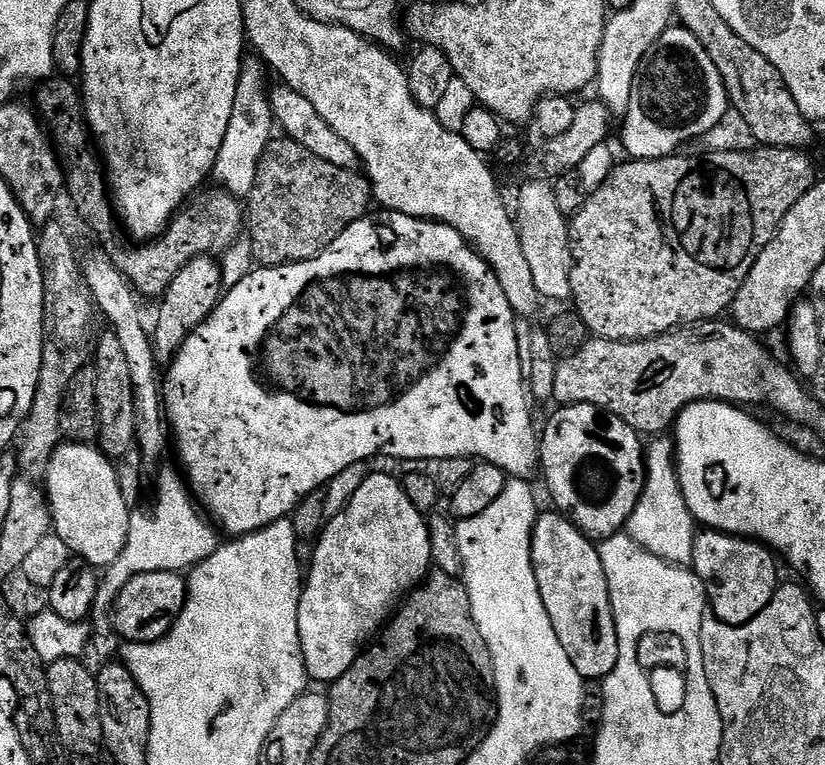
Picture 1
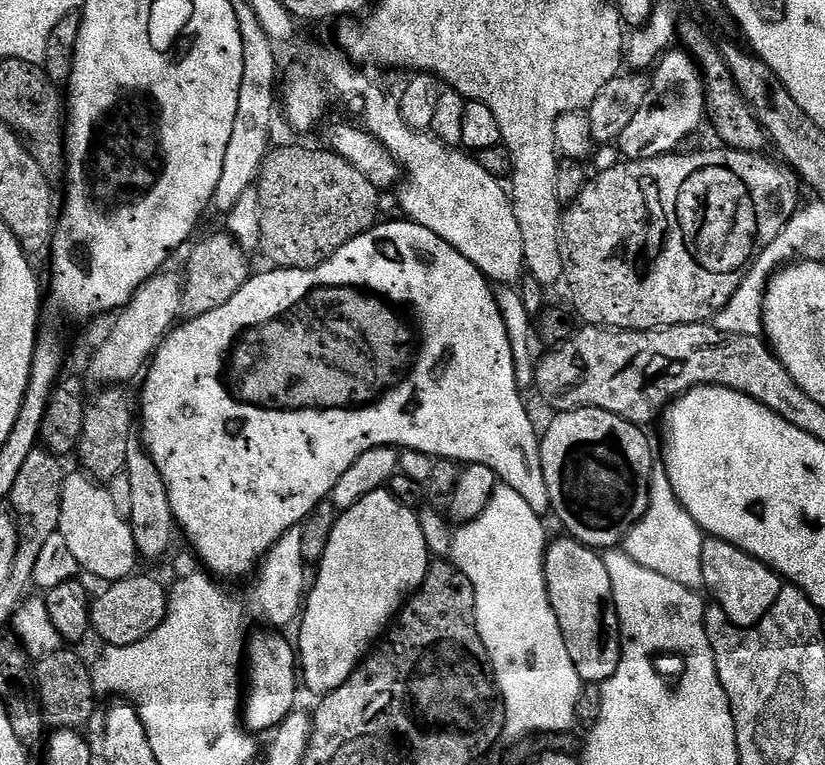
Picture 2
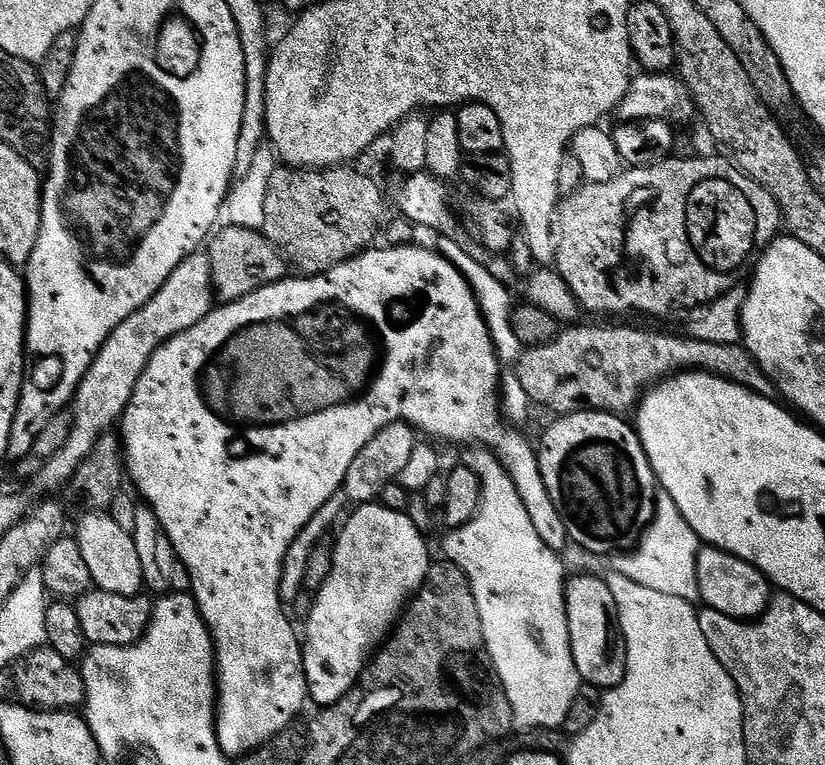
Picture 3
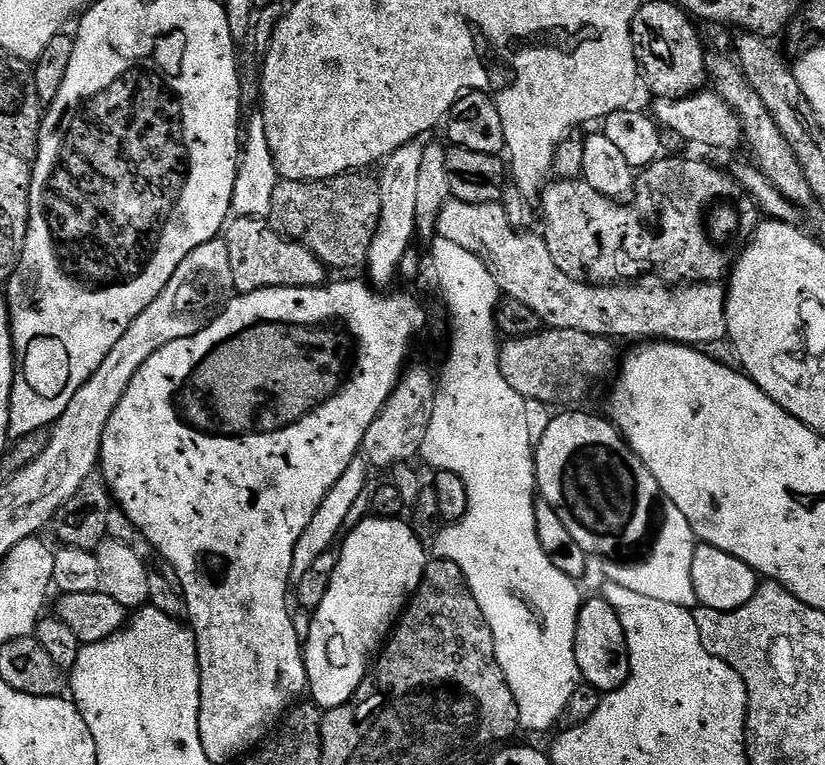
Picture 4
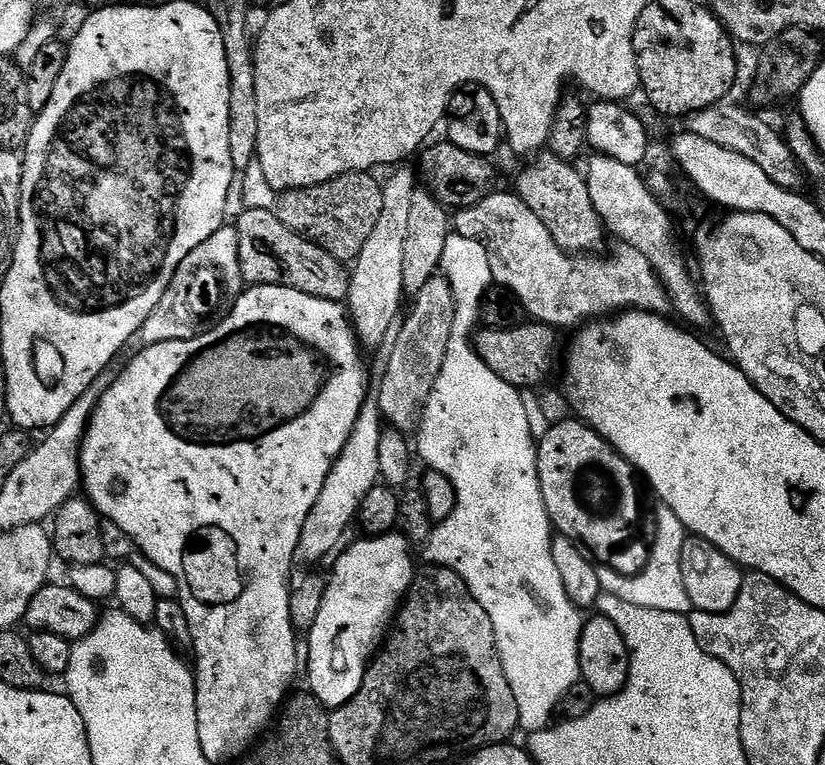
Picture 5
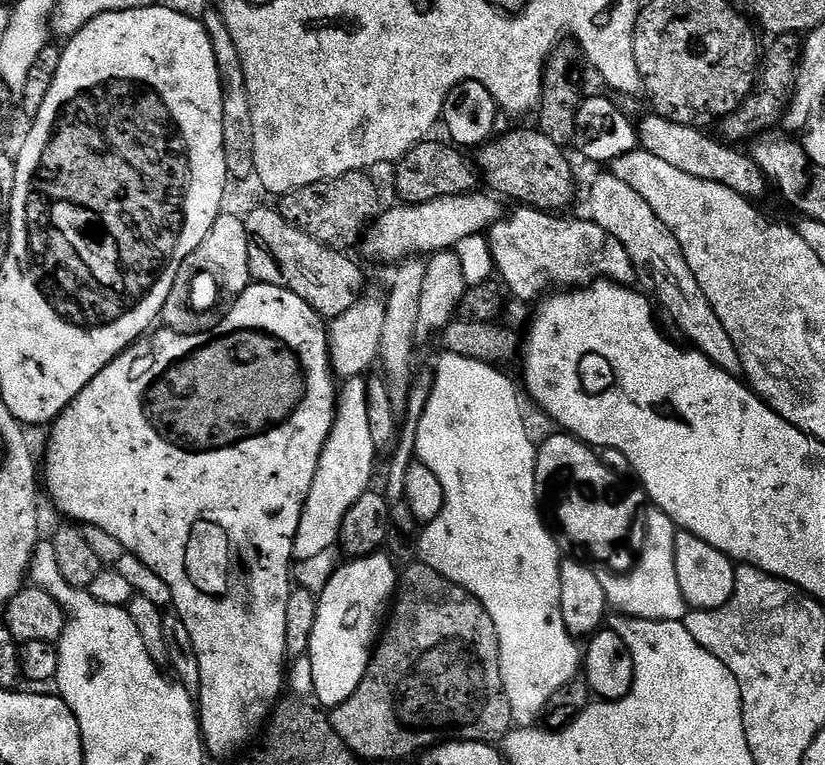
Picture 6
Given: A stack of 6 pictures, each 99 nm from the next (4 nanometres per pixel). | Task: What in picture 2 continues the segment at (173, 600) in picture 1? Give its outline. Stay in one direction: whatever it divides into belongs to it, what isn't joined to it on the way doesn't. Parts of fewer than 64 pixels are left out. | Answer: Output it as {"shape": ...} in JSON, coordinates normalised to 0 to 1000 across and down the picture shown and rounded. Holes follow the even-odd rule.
{"shape":[[[161,750],[154,758],[132,762],[131,769],[112,787],[112,826],[121,830],[131,844],[162,844],[162,839],[172,839],[196,813],[204,801],[202,767],[198,769],[184,753]]]}

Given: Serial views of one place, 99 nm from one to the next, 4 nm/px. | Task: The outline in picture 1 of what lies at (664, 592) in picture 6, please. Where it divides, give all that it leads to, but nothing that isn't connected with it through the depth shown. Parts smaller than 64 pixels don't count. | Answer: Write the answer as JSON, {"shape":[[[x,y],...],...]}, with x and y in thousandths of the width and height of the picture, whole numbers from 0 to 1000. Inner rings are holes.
{"shape":[[[808,569],[794,571],[792,580],[783,586],[783,616],[781,618],[781,639],[776,647],[773,661],[768,661],[768,672],[764,672],[759,686],[759,699],[773,714],[778,714],[788,724],[802,729],[813,737],[834,740],[839,736],[841,724],[841,703],[845,692],[810,690],[810,675],[819,675],[834,669],[829,647],[824,639],[824,625],[819,616],[817,580]]]}

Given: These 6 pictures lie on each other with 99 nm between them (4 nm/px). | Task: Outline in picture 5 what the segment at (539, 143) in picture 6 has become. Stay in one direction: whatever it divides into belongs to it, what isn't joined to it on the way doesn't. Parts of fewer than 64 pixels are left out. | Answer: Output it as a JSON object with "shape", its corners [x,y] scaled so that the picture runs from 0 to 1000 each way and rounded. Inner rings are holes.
{"shape":[[[668,196],[651,203],[623,235],[624,250],[647,280],[667,301],[667,306],[684,329],[713,332],[731,316],[735,299],[720,264],[715,259],[713,237],[698,221],[697,213],[676,207]],[[661,203],[661,204],[659,204]],[[651,208],[651,209],[650,209]],[[650,209],[650,210],[648,210]]]}

